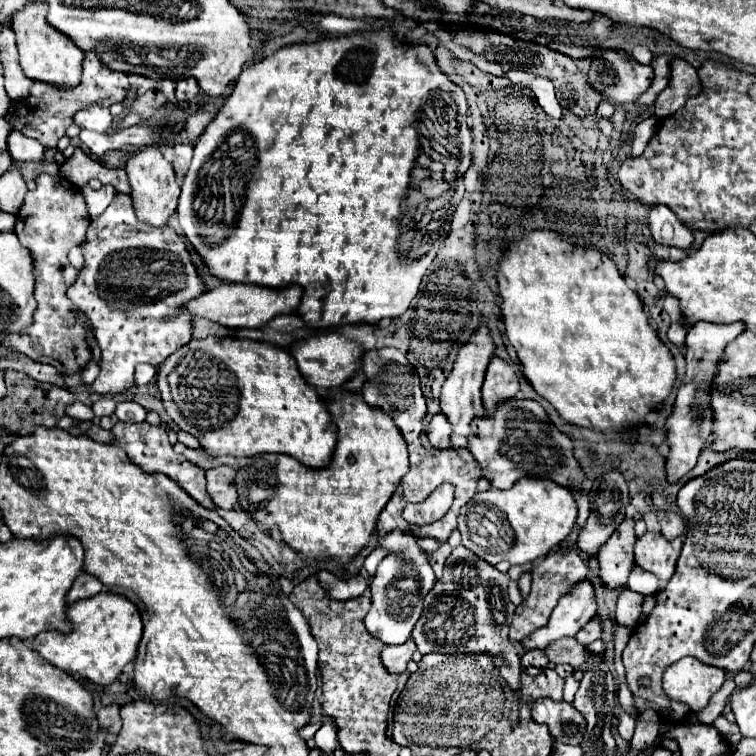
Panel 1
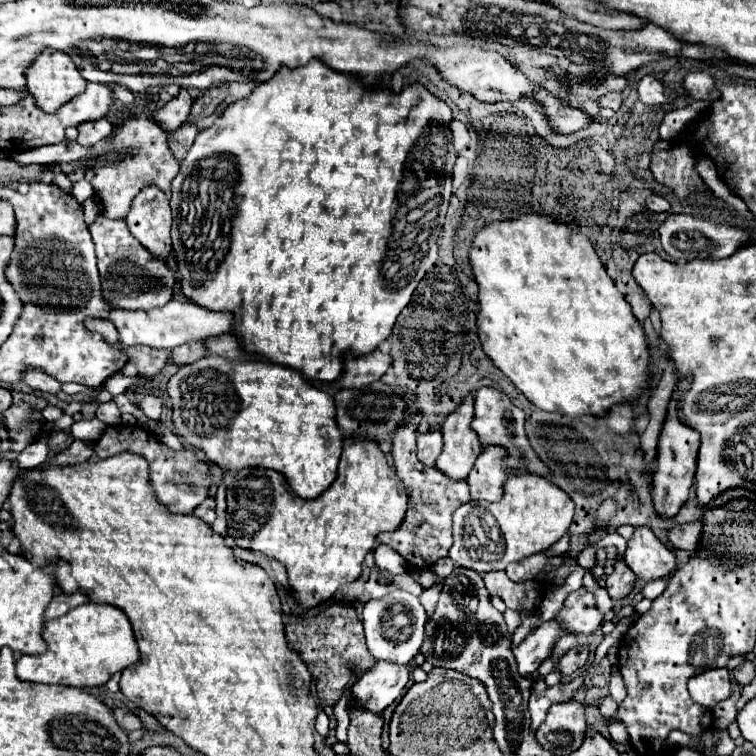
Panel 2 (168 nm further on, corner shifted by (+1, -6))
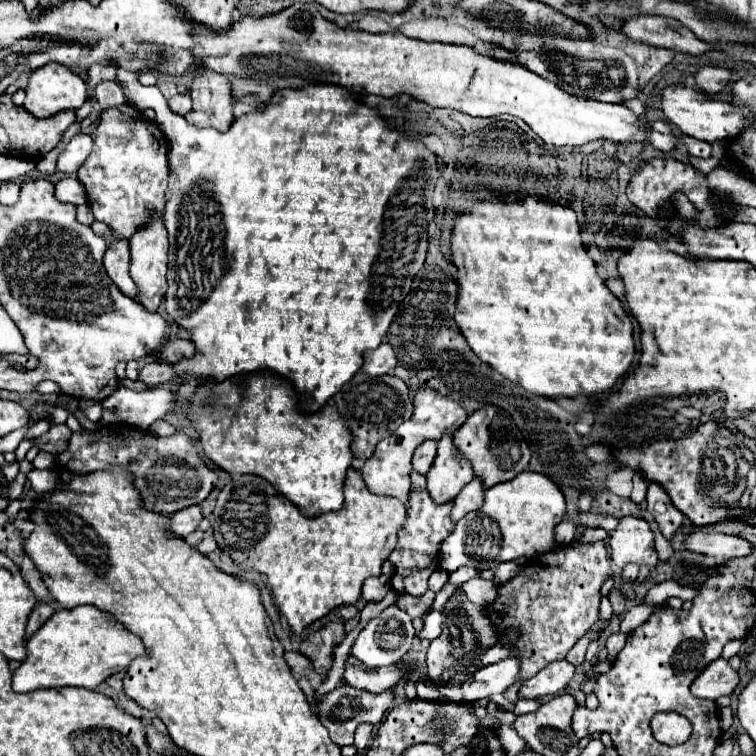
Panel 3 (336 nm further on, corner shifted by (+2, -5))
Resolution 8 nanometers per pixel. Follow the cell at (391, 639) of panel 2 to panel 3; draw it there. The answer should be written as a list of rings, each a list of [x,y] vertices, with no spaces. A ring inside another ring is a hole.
[[[389,605],[387,609],[383,609],[383,613],[379,613],[359,633],[359,637],[355,639],[355,643],[351,647],[351,655],[357,657],[359,661],[363,661],[369,667],[385,667],[385,665],[399,661],[411,649],[413,637],[415,637],[415,629],[413,629],[411,617],[403,609],[399,609],[397,605]]]

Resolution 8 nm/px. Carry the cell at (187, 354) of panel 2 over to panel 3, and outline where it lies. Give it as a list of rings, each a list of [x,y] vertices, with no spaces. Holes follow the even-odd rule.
[[[159,359],[157,361],[151,361],[147,363],[141,371],[139,371],[139,381],[147,383],[147,385],[157,385],[157,383],[165,383],[169,379],[173,379],[175,375],[175,363],[161,363]]]

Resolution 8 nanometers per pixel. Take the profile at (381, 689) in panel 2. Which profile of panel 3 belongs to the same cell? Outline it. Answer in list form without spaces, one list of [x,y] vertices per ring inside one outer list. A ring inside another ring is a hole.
[[[337,687],[319,701],[317,717],[327,727],[333,743],[337,743],[339,747],[353,745],[353,733],[355,733],[357,725],[359,723],[373,723],[375,725],[375,723],[383,721],[383,715],[391,707],[393,699],[395,699],[393,691],[383,691],[381,695],[369,695],[369,691],[361,691],[357,687]]]

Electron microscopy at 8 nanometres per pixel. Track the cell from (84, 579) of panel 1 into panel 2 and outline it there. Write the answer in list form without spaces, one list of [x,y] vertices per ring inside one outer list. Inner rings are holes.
[[[58,592],[58,594],[52,598],[52,602],[48,604],[48,608],[46,608],[46,620],[54,620],[54,618],[66,614],[68,610],[72,610],[72,608],[84,604],[86,600],[88,600],[88,598],[86,598],[84,594],[70,594],[70,596],[66,596],[66,594],[60,594],[60,592]]]

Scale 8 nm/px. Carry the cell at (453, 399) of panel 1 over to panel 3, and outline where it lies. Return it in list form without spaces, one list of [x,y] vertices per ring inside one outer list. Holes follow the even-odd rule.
[[[445,435],[437,443],[437,457],[427,475],[427,487],[437,503],[451,501],[473,479],[473,467],[457,447],[453,447],[453,435]]]

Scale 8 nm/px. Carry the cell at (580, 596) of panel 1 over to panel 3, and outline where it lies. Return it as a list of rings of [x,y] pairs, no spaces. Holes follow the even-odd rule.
[[[507,657],[499,663],[487,665],[479,669],[477,673],[469,675],[469,679],[457,687],[437,687],[431,689],[425,683],[417,681],[417,691],[421,687],[427,689],[427,693],[417,693],[421,699],[449,699],[449,701],[477,701],[487,695],[501,697],[517,679],[517,671],[521,671],[521,663],[515,657]]]

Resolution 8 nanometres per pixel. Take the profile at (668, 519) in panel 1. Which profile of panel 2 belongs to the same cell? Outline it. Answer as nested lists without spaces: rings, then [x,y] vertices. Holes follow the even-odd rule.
[[[684,524],[676,526],[668,532],[670,546],[676,550],[686,550],[686,552],[698,552],[700,548],[700,538],[702,538],[702,524]]]

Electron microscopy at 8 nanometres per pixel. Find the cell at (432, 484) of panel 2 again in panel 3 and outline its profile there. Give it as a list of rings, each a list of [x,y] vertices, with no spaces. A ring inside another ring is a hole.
[[[411,471],[411,493],[407,503],[407,521],[399,531],[397,545],[389,555],[389,561],[395,565],[395,573],[391,577],[391,587],[401,595],[423,595],[427,591],[427,579],[437,569],[437,555],[439,547],[453,533],[453,519],[451,509],[453,501],[449,503],[433,503],[433,497],[429,497],[427,491],[427,479],[425,475]]]

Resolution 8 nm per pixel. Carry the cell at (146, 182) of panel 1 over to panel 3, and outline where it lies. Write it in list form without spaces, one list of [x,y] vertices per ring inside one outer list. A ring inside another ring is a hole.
[[[153,215],[153,219],[149,219],[149,223],[145,223],[145,227],[141,227],[141,231],[135,231],[135,235],[129,239],[131,243],[131,277],[139,287],[139,297],[137,301],[147,307],[149,311],[157,311],[165,291],[167,291],[167,249],[169,249],[169,241],[167,241],[167,229],[163,225],[163,219]]]

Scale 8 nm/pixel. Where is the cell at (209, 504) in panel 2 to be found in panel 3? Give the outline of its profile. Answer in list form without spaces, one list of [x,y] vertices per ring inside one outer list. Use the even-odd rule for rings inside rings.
[[[187,507],[185,511],[177,511],[171,515],[171,529],[177,537],[187,537],[191,531],[197,529],[197,525],[201,523],[203,513],[201,507]]]

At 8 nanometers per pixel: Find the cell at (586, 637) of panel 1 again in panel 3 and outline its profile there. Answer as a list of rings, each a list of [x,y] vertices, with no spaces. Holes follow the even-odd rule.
[[[561,659],[557,663],[549,663],[549,667],[545,667],[545,671],[537,673],[535,677],[531,677],[529,681],[525,681],[519,689],[519,697],[543,697],[543,695],[557,695],[563,693],[567,683],[571,681],[575,673],[575,665]]]

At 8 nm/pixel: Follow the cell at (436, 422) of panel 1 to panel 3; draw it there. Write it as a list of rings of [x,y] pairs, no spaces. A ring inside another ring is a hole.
[[[433,439],[421,443],[421,447],[417,447],[417,451],[413,455],[413,469],[425,475],[431,467],[435,455],[437,455],[437,443],[433,443]]]

